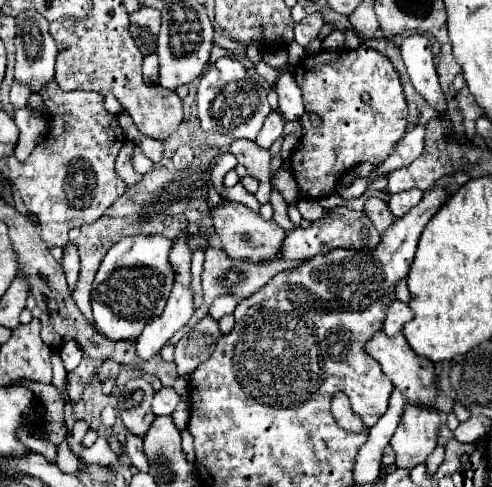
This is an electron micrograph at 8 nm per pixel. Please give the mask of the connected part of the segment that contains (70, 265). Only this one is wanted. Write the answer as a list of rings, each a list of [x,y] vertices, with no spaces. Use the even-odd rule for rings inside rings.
[[[67,244],[67,246],[63,248],[61,266],[63,266],[63,270],[65,270],[69,290],[73,290],[75,284],[77,284],[77,278],[79,278],[79,252],[77,252],[77,246],[75,246],[75,244]]]

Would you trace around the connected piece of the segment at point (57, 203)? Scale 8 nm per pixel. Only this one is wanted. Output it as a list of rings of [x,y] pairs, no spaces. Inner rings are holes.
[[[53,80],[39,92],[43,108],[49,116],[49,132],[41,144],[35,146],[25,162],[17,162],[13,156],[7,160],[9,178],[15,182],[27,210],[39,218],[41,238],[47,246],[65,246],[71,228],[95,222],[105,210],[125,192],[125,182],[115,172],[115,158],[123,146],[123,130],[117,116],[109,114],[103,106],[103,94],[97,92],[63,92]]]

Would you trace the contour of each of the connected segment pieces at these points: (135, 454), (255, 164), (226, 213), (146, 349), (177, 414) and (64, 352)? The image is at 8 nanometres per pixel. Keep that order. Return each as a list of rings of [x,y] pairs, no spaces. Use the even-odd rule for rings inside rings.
[[[129,434],[129,436],[127,436],[127,446],[125,446],[125,450],[127,450],[133,466],[137,466],[137,468],[149,468],[147,458],[145,458],[145,452],[143,452],[143,438],[141,438],[141,436]]]
[[[235,140],[231,144],[229,152],[239,160],[239,164],[245,166],[249,176],[259,180],[259,190],[257,190],[255,198],[261,204],[269,202],[269,192],[271,192],[271,176],[269,176],[271,154],[269,154],[269,150],[257,146],[251,140]]]
[[[239,202],[221,204],[217,208],[211,208],[209,212],[213,218],[215,234],[221,240],[221,248],[229,254],[229,258],[237,258],[237,260],[245,258],[249,262],[267,262],[279,256],[287,232],[275,220],[263,220],[259,212]]]
[[[181,232],[177,238],[175,238],[175,246],[173,246],[173,250],[171,250],[171,264],[173,264],[173,268],[175,268],[175,272],[177,272],[177,276],[175,276],[175,288],[173,288],[173,294],[171,294],[171,298],[169,298],[169,302],[167,302],[167,306],[165,306],[165,310],[163,310],[163,314],[159,316],[159,318],[155,318],[149,326],[145,326],[145,330],[141,332],[141,336],[137,338],[137,356],[141,358],[141,360],[149,360],[149,358],[153,358],[155,354],[159,354],[161,352],[161,348],[169,342],[169,338],[179,330],[179,328],[183,328],[187,322],[189,322],[189,318],[193,316],[193,298],[191,298],[191,254],[189,254],[189,248],[187,248],[187,232]]]
[[[181,398],[175,412],[171,414],[171,418],[173,418],[173,422],[177,422],[177,428],[181,432],[187,428],[187,422],[189,422],[189,398]]]
[[[69,340],[69,342],[61,348],[59,356],[61,356],[61,360],[63,360],[65,370],[67,370],[67,372],[73,372],[73,370],[79,366],[79,362],[81,362],[83,352],[81,352],[81,348],[79,348],[79,344],[77,344],[77,342]]]

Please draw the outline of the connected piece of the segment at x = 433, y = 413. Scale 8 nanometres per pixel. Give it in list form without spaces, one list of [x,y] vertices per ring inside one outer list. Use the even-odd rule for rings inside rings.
[[[405,402],[401,422],[389,442],[395,452],[397,466],[411,470],[417,464],[423,464],[437,446],[439,426],[441,418],[435,408],[421,410],[421,406]]]

